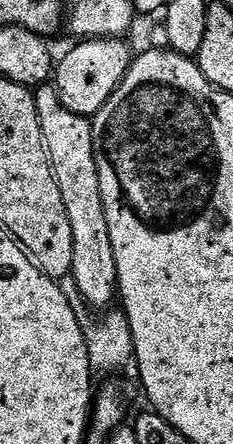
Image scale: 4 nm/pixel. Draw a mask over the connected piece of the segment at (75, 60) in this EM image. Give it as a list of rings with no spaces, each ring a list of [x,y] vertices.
[[[121,37],[82,40],[74,44],[78,46],[72,47],[63,58],[57,59],[52,82],[70,112],[93,116],[100,108],[104,108],[112,92],[116,92],[130,70],[132,61],[132,53],[122,41]]]

